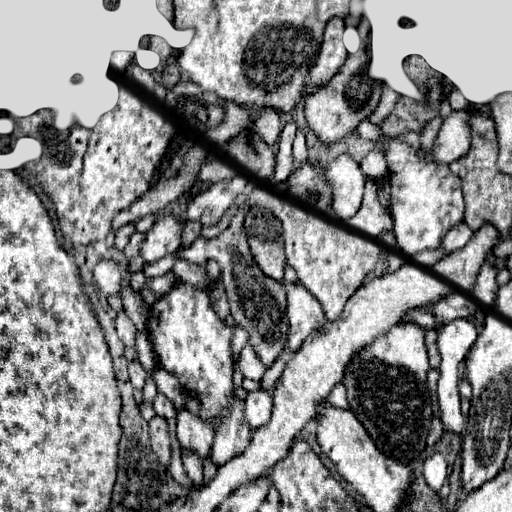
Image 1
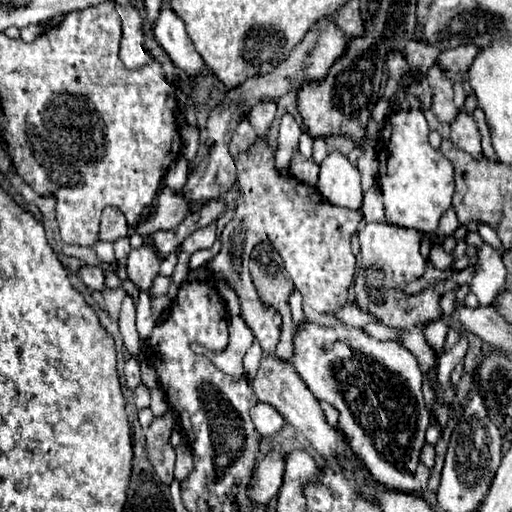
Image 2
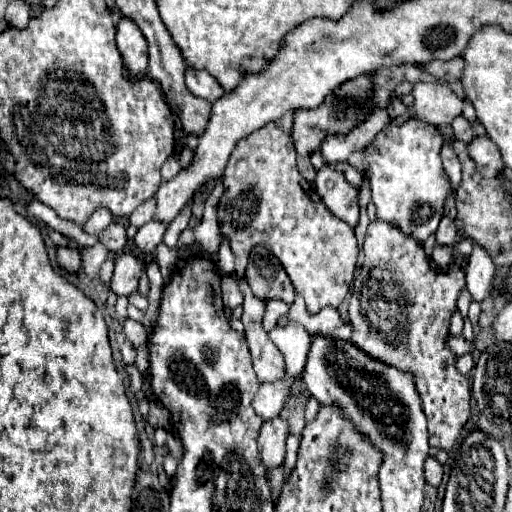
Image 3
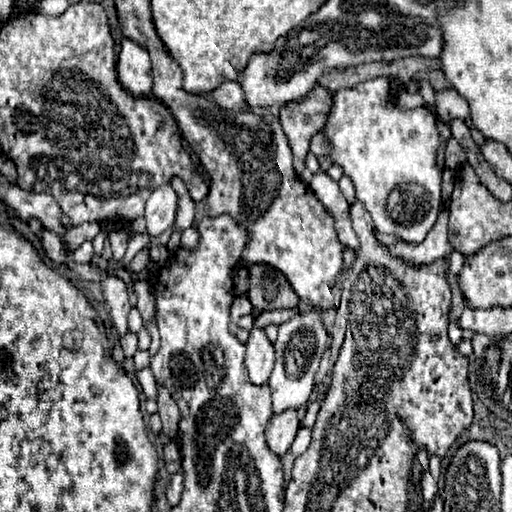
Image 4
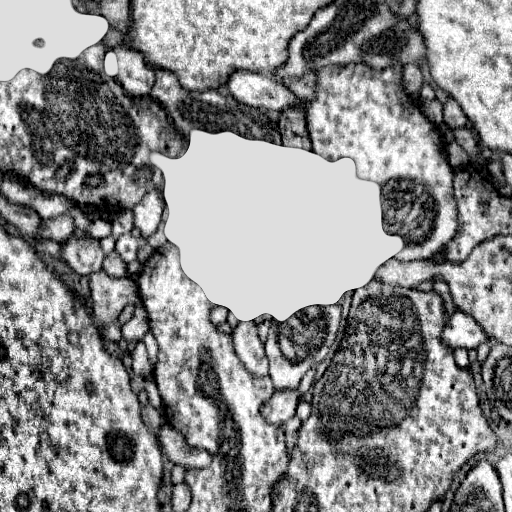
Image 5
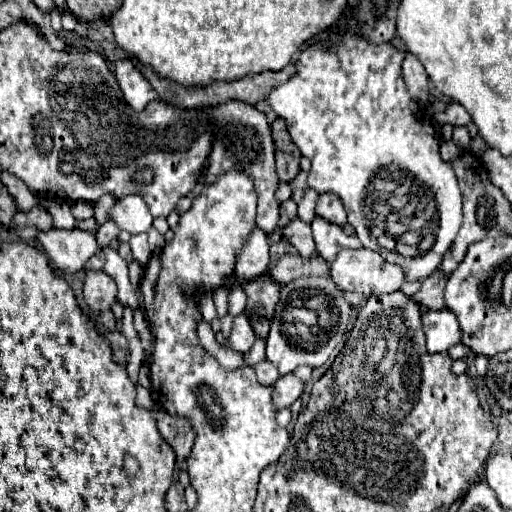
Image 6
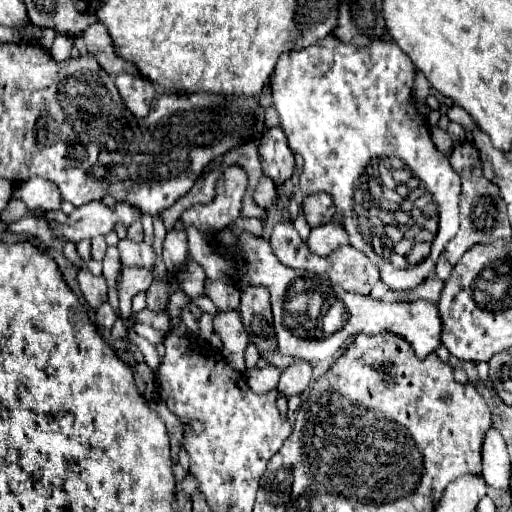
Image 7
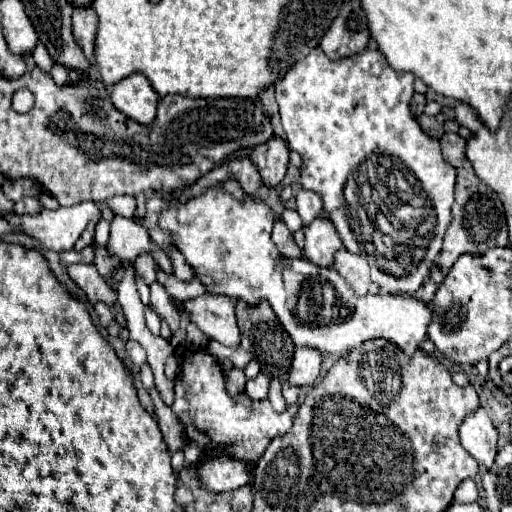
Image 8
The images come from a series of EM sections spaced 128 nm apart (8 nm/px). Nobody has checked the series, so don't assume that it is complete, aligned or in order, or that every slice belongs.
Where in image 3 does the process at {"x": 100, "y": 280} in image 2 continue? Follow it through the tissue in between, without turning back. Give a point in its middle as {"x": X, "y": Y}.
{"x": 70, "y": 259}

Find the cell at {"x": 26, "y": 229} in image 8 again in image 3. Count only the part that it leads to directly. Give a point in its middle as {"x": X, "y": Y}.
{"x": 318, "y": 56}

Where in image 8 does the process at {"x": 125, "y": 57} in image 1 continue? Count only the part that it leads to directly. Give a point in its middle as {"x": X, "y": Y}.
{"x": 133, "y": 95}

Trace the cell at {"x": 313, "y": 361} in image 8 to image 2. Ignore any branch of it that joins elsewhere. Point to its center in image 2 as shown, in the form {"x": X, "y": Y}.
{"x": 268, "y": 480}

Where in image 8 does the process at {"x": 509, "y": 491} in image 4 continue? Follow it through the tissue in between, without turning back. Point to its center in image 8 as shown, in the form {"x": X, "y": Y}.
{"x": 479, "y": 436}

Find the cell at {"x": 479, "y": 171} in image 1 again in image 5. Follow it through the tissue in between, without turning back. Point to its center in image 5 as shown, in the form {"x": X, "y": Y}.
{"x": 483, "y": 214}

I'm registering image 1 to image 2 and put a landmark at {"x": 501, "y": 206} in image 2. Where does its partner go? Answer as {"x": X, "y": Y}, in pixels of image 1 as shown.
{"x": 501, "y": 221}

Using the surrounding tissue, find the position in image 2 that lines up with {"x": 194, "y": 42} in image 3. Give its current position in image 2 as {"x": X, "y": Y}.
{"x": 189, "y": 35}

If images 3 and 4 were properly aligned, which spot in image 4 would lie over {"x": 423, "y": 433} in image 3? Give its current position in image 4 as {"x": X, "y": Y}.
{"x": 419, "y": 425}

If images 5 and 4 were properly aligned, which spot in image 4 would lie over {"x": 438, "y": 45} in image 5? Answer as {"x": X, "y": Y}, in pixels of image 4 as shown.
{"x": 434, "y": 37}

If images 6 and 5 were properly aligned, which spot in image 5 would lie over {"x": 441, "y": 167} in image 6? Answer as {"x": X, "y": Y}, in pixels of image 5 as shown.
{"x": 441, "y": 167}

